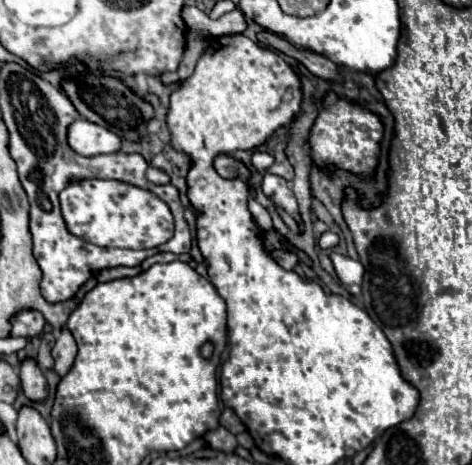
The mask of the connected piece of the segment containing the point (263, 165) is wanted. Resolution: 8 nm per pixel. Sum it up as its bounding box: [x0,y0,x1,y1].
[252,151,274,173]

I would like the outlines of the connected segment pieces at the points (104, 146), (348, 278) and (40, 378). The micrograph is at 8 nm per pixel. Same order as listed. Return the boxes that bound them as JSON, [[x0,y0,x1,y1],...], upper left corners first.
[[68,119,122,157],[330,253,364,285],[20,357,46,401]]

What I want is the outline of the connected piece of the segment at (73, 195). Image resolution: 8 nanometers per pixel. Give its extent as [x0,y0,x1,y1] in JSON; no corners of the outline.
[60,179,174,249]

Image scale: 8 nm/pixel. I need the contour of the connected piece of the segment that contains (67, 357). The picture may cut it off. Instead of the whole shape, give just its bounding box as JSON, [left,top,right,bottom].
[52,327,78,377]

